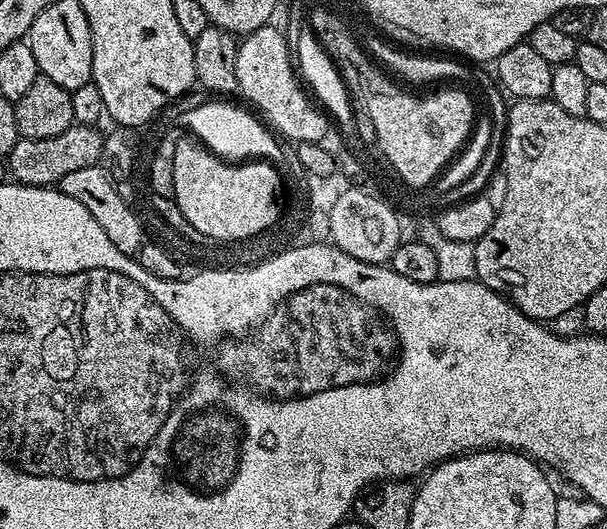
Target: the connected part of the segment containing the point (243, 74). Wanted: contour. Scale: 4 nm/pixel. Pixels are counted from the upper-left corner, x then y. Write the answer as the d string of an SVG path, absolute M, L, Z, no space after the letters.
M269 25L260 26L255 32L246 34L240 39L235 60L237 90L251 105L261 109L260 117L282 139L290 138L290 143L293 144L298 142L324 143L325 137L329 134L329 126L331 127L330 119L318 109L314 99L307 93L295 69L291 42L287 39L289 38L284 33L276 31Z

